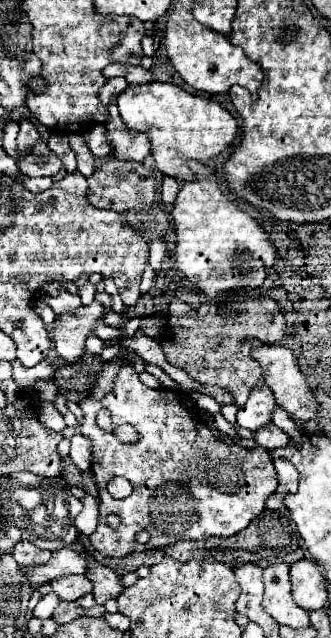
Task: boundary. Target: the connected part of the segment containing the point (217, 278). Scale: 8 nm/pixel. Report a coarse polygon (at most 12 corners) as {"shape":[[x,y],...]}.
{"shape":[[216,182],[172,206],[180,270],[208,298],[262,286],[276,248]]}

